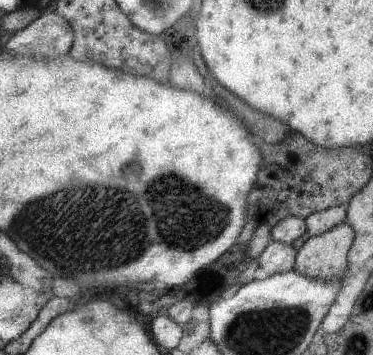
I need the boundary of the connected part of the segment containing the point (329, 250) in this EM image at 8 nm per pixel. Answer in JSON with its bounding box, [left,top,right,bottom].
[293,220,354,281]

